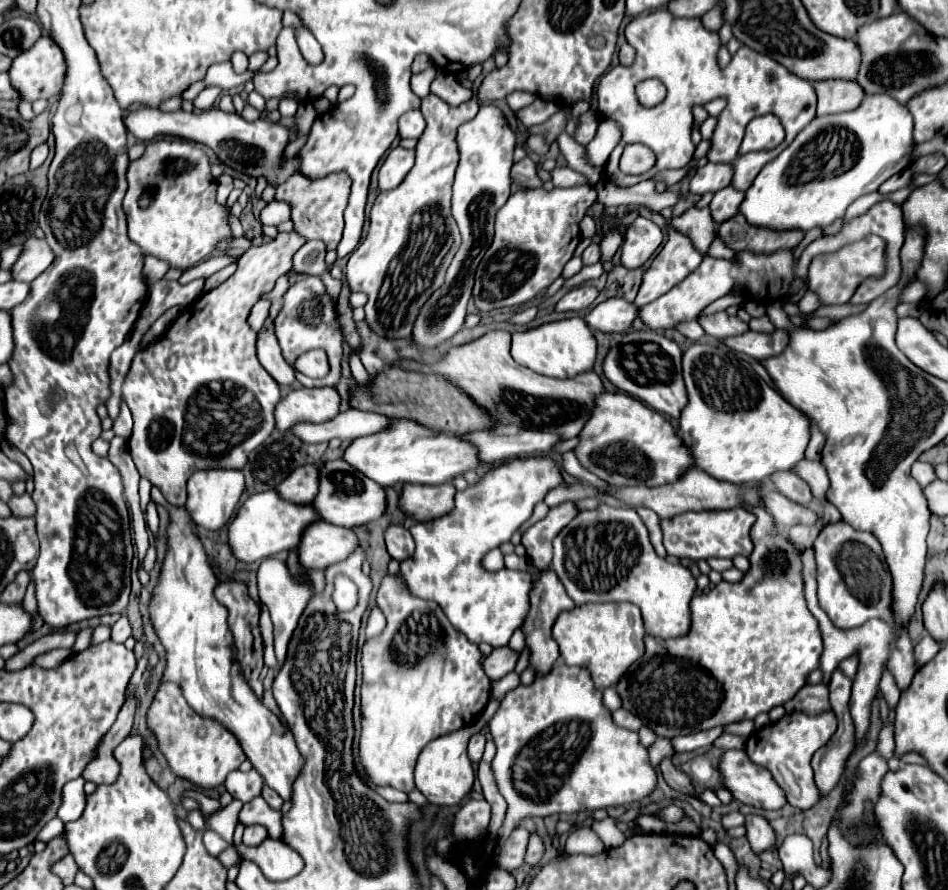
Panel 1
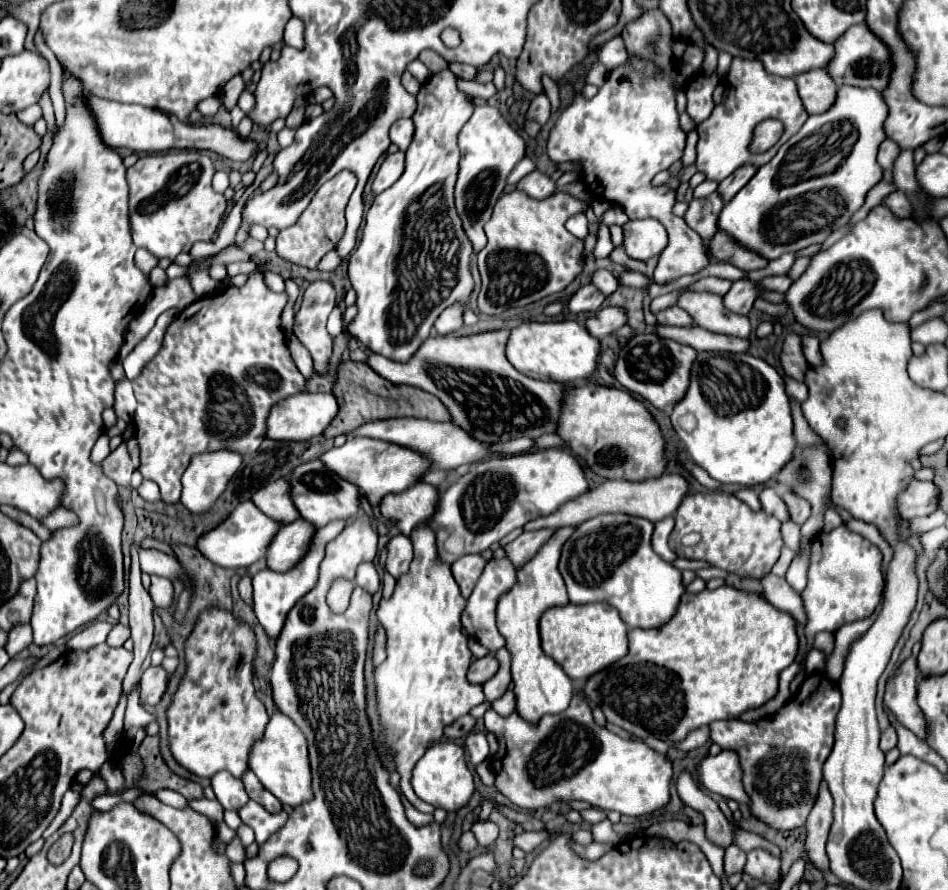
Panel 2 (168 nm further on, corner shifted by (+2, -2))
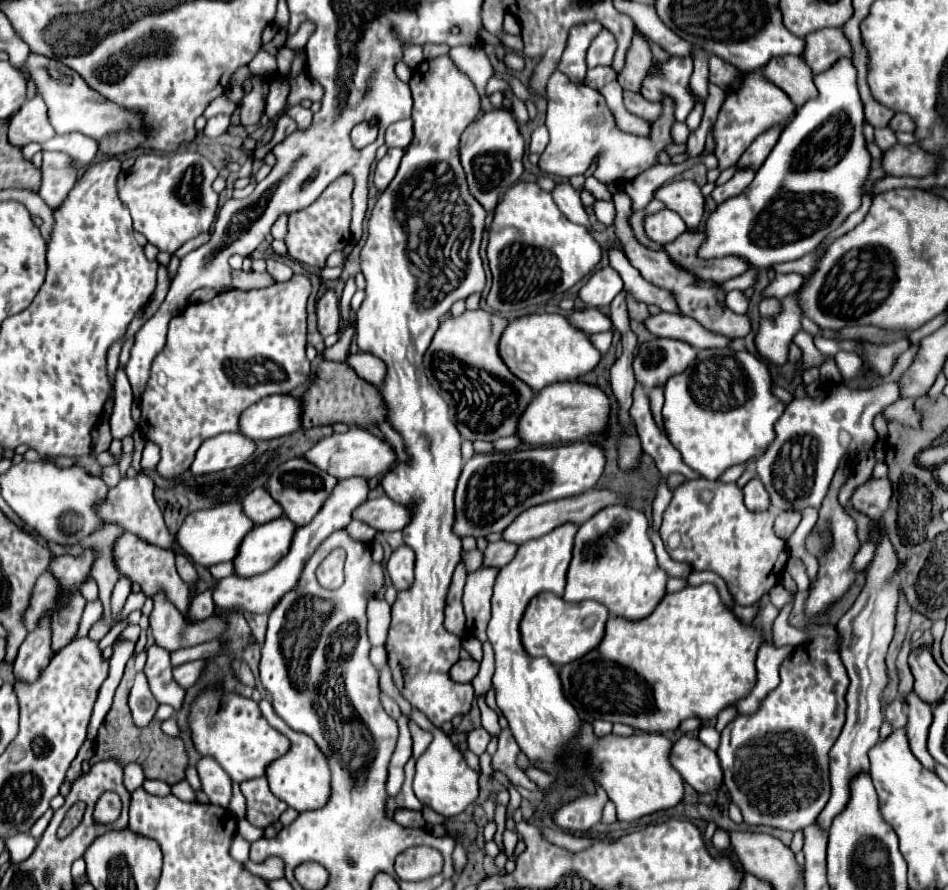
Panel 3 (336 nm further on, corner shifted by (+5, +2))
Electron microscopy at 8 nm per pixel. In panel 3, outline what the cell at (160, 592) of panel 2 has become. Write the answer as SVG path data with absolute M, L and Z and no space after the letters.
M158 594L154 598L154 610L150 614L150 630L154 636L154 642L168 650L180 650L180 648L190 648L217 639L225 632L227 624L215 616L194 624L186 624L180 612L166 600L166 596Z

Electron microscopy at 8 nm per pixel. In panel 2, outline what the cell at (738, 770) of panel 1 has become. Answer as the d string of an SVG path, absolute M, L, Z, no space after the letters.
M721 750L717 756L707 756L699 764L699 776L709 792L751 806L751 798L743 786L743 770L737 752Z

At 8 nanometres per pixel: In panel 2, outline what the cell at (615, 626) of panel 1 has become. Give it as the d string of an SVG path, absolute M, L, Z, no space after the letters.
M567 604L551 608L541 618L539 630L545 654L549 654L579 688L585 684L585 680L589 680L589 676L595 676L603 668L615 664L629 652L629 630L619 612L609 604Z

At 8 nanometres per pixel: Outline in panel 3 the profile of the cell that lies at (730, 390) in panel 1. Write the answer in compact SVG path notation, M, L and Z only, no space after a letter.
M714 348L714 350L698 350L698 356L696 360L690 364L690 368L686 368L682 374L676 374L672 376L668 382L666 382L666 388L664 388L664 396L666 396L666 402L664 402L664 408L662 408L662 420L664 420L664 430L666 430L666 436L668 440L672 442L672 446L682 454L682 462L692 468L694 472L698 472L702 478L706 480L716 480L720 478L720 474L734 466L734 464L740 464L740 462L746 462L748 458L758 458L770 444L770 440L774 440L774 422L782 416L784 412L784 404L772 394L770 390L770 374L768 374L768 368L766 364L758 358L758 356L752 356L750 352L736 352L736 350L730 350L730 348Z

